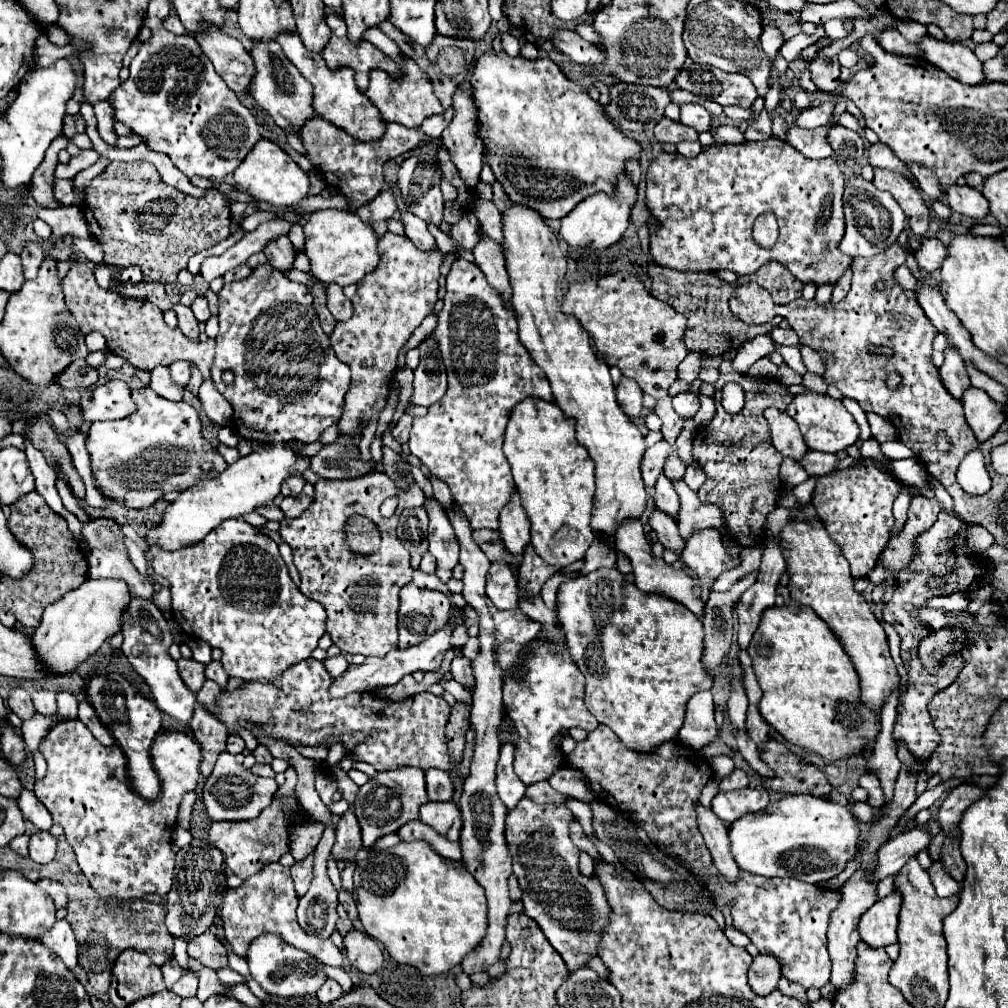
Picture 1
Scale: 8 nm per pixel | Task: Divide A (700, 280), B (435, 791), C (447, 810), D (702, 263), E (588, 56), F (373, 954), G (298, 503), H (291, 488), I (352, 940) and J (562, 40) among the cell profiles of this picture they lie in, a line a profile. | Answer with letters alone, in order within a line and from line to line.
A
B
C
D
E J
F I
G
H

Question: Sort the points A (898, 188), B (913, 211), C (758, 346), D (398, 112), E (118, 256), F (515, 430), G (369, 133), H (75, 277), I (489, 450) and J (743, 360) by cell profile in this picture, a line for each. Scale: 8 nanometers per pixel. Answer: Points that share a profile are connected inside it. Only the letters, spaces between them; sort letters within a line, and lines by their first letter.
A B
C J
D
E
F
G
H
I

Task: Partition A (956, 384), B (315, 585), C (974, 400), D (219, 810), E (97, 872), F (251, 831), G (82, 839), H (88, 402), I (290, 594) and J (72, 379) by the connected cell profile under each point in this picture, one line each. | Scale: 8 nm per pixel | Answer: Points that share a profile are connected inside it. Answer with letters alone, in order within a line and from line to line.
A
B
C
D
E G
F
H
I
J

